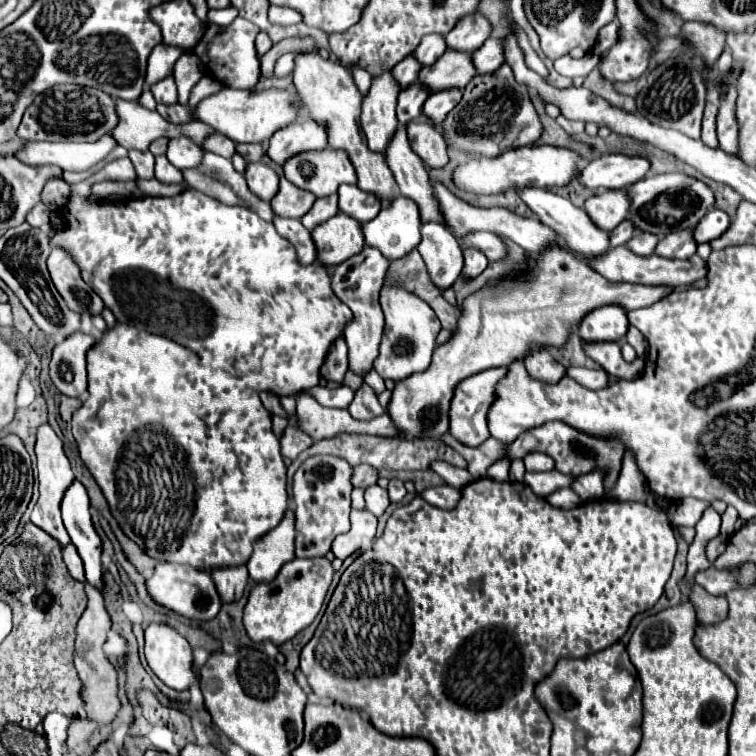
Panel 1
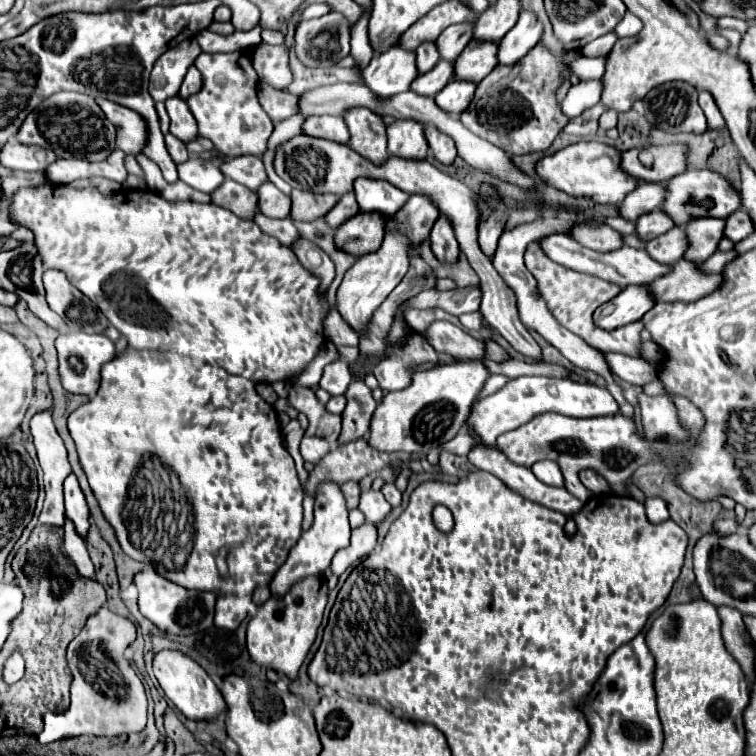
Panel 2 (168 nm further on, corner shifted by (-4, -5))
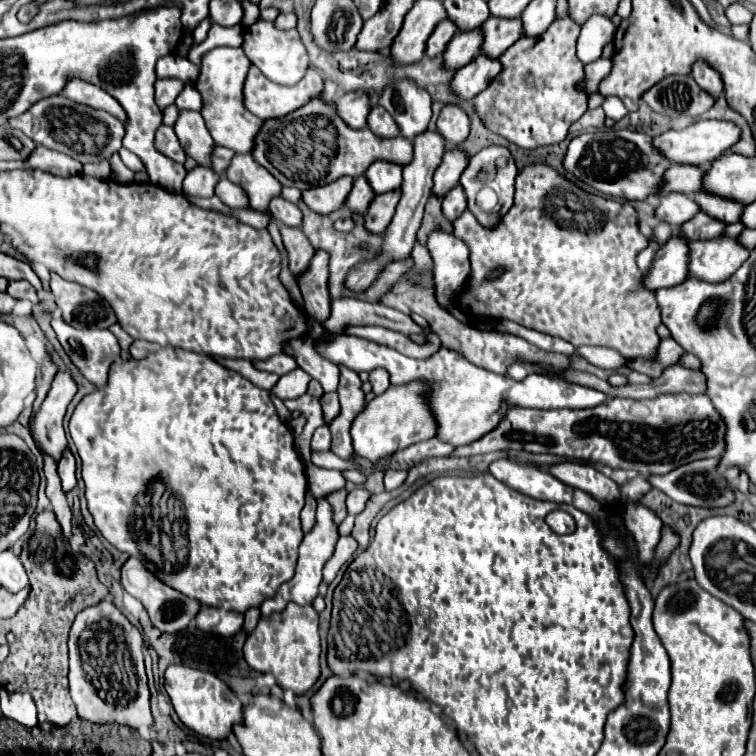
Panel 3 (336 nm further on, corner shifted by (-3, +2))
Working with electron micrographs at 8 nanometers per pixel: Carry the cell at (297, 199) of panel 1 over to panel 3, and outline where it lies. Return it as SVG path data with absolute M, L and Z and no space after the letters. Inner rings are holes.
M344 176L344 178L338 178L338 180L332 182L332 184L304 190L304 192L302 192L302 200L304 200L304 204L308 204L308 208L312 208L314 212L330 214L330 212L338 210L338 208L344 204L344 198L348 196L350 188L352 188L352 178Z

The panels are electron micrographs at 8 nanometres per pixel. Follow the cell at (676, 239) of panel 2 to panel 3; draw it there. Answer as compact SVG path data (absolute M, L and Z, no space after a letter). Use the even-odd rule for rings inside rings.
M698 212L692 220L688 220L688 224L680 226L678 232L684 232L684 236L688 236L688 242L692 240L708 240L708 238L716 238L718 234L722 234L724 224Z

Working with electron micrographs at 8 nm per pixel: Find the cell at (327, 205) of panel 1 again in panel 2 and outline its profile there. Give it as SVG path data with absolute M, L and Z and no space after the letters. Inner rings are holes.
M349 191L349 193L345 193L343 197L341 197L341 201L325 215L325 219L327 219L327 223L331 225L331 227L341 227L347 219L351 219L353 215L357 215L359 213L359 205L357 205L357 199L355 199L355 193L353 191Z

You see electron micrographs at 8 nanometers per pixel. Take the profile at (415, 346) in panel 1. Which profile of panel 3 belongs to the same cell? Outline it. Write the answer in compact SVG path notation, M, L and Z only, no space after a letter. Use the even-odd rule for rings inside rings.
M376 368L370 372L370 382L372 382L372 388L376 394L382 394L388 386L390 386L390 376L388 376L388 370L386 368Z

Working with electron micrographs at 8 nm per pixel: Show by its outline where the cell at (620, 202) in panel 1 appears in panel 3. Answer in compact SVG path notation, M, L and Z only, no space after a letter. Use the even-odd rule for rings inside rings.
M672 164L668 172L664 172L664 188L660 188L660 196L664 196L664 192L684 192L684 194L698 192L702 184L702 174L704 172L698 166Z

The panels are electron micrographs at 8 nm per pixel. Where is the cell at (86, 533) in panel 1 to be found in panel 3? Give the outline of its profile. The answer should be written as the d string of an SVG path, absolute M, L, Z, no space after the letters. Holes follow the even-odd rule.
M70 450L62 454L62 460L58 462L58 474L62 478L62 490L70 492L76 486L76 462Z

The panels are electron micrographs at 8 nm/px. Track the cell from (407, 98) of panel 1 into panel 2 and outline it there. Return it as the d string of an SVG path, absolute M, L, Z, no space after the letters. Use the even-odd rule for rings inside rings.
M439 61L431 71L419 75L411 89L417 91L419 95L437 95L437 91L441 91L453 77L455 77L455 71L453 71L453 63L455 61Z

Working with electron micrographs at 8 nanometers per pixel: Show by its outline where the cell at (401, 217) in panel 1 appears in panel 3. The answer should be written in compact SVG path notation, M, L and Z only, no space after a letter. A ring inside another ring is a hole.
M460 150L454 152L446 152L442 158L442 166L436 168L434 172L434 186L432 186L432 194L438 198L444 198L460 180L460 174L464 172L468 160L466 154Z

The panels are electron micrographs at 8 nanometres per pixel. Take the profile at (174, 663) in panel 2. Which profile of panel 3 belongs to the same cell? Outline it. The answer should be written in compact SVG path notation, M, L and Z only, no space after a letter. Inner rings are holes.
M170 664L164 672L164 688L172 700L172 706L178 718L194 732L222 740L228 736L234 724L242 722L242 702L234 696L226 682L216 678L216 674L208 670L190 667L184 664Z

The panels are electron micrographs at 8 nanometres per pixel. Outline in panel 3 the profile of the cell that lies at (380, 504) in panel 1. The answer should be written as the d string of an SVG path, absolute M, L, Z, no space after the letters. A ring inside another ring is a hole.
M356 488L348 494L346 506L348 506L348 514L360 514L366 508L366 502L370 500L370 492L366 488Z

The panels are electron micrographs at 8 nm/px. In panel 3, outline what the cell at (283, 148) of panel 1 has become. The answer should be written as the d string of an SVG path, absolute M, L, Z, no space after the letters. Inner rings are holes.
M348 92L342 98L334 100L336 114L350 126L350 128L364 128L366 126L366 114L370 108L370 100L364 92Z

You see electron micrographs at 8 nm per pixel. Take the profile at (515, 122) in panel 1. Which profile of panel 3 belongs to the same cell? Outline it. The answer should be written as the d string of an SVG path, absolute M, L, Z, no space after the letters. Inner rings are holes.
M568 16L554 20L538 38L522 36L498 60L502 72L474 100L474 110L484 126L520 148L538 148L562 142L572 122L588 108L586 96L576 90L584 64L576 56L580 28Z

